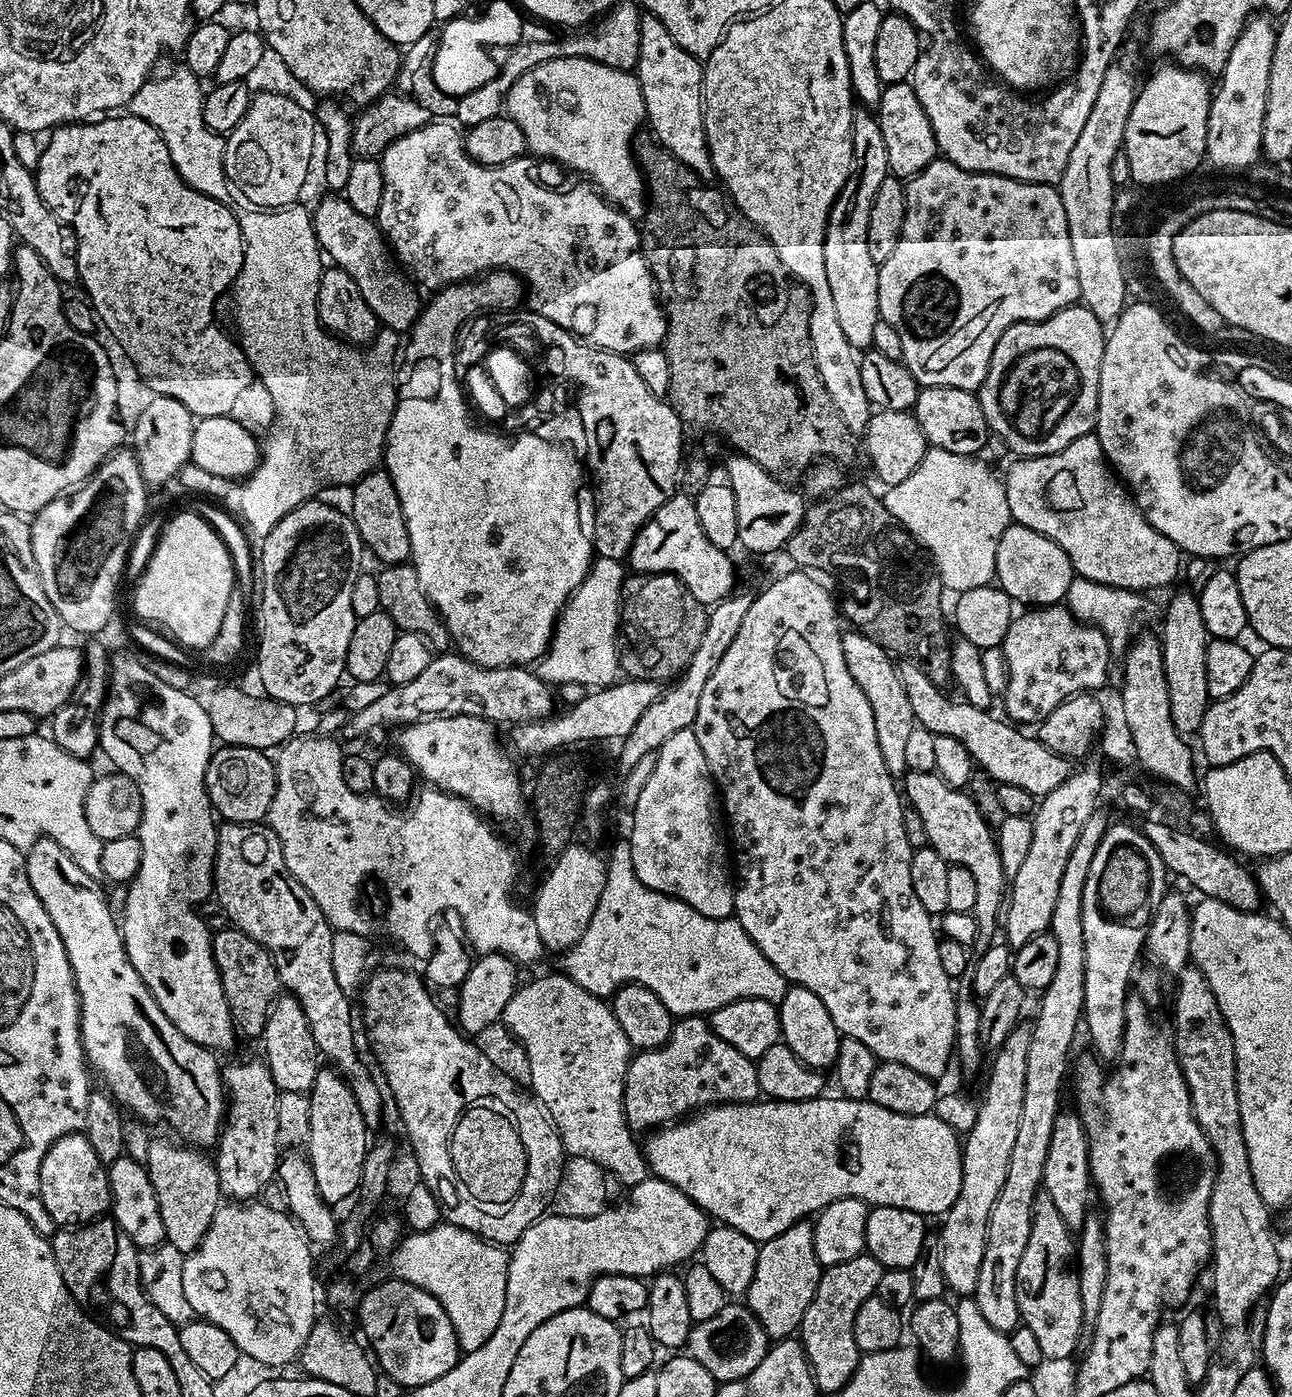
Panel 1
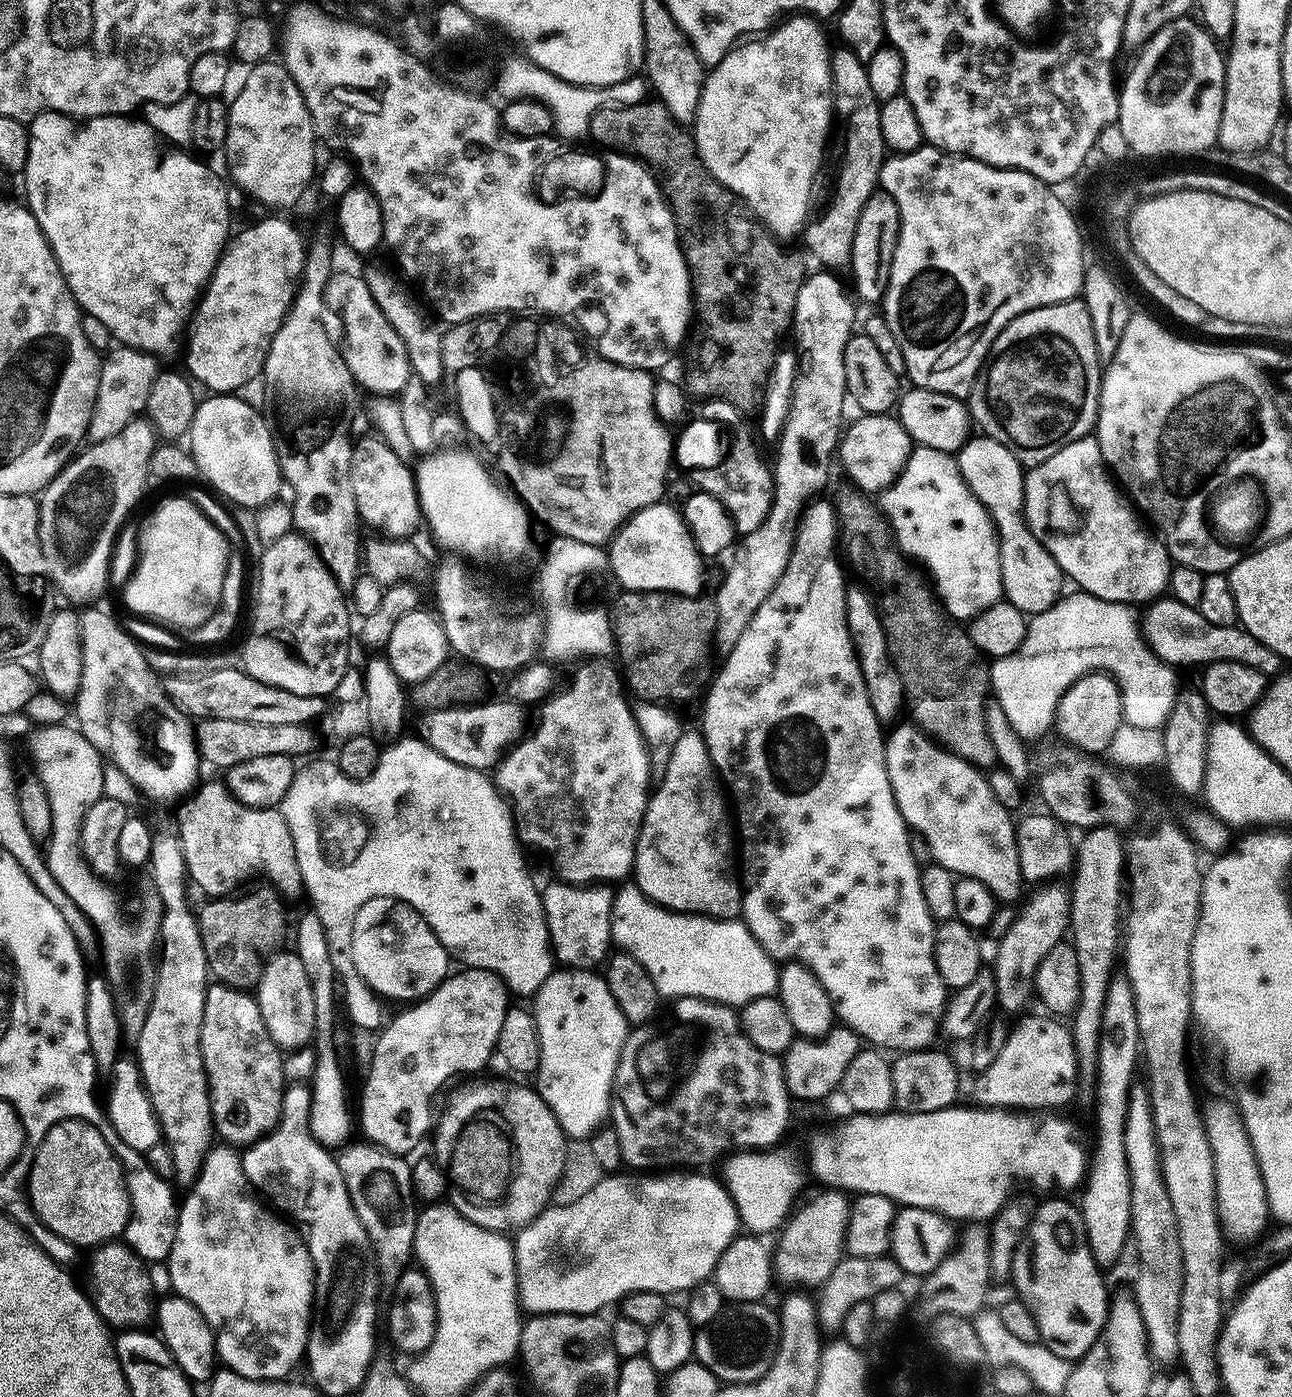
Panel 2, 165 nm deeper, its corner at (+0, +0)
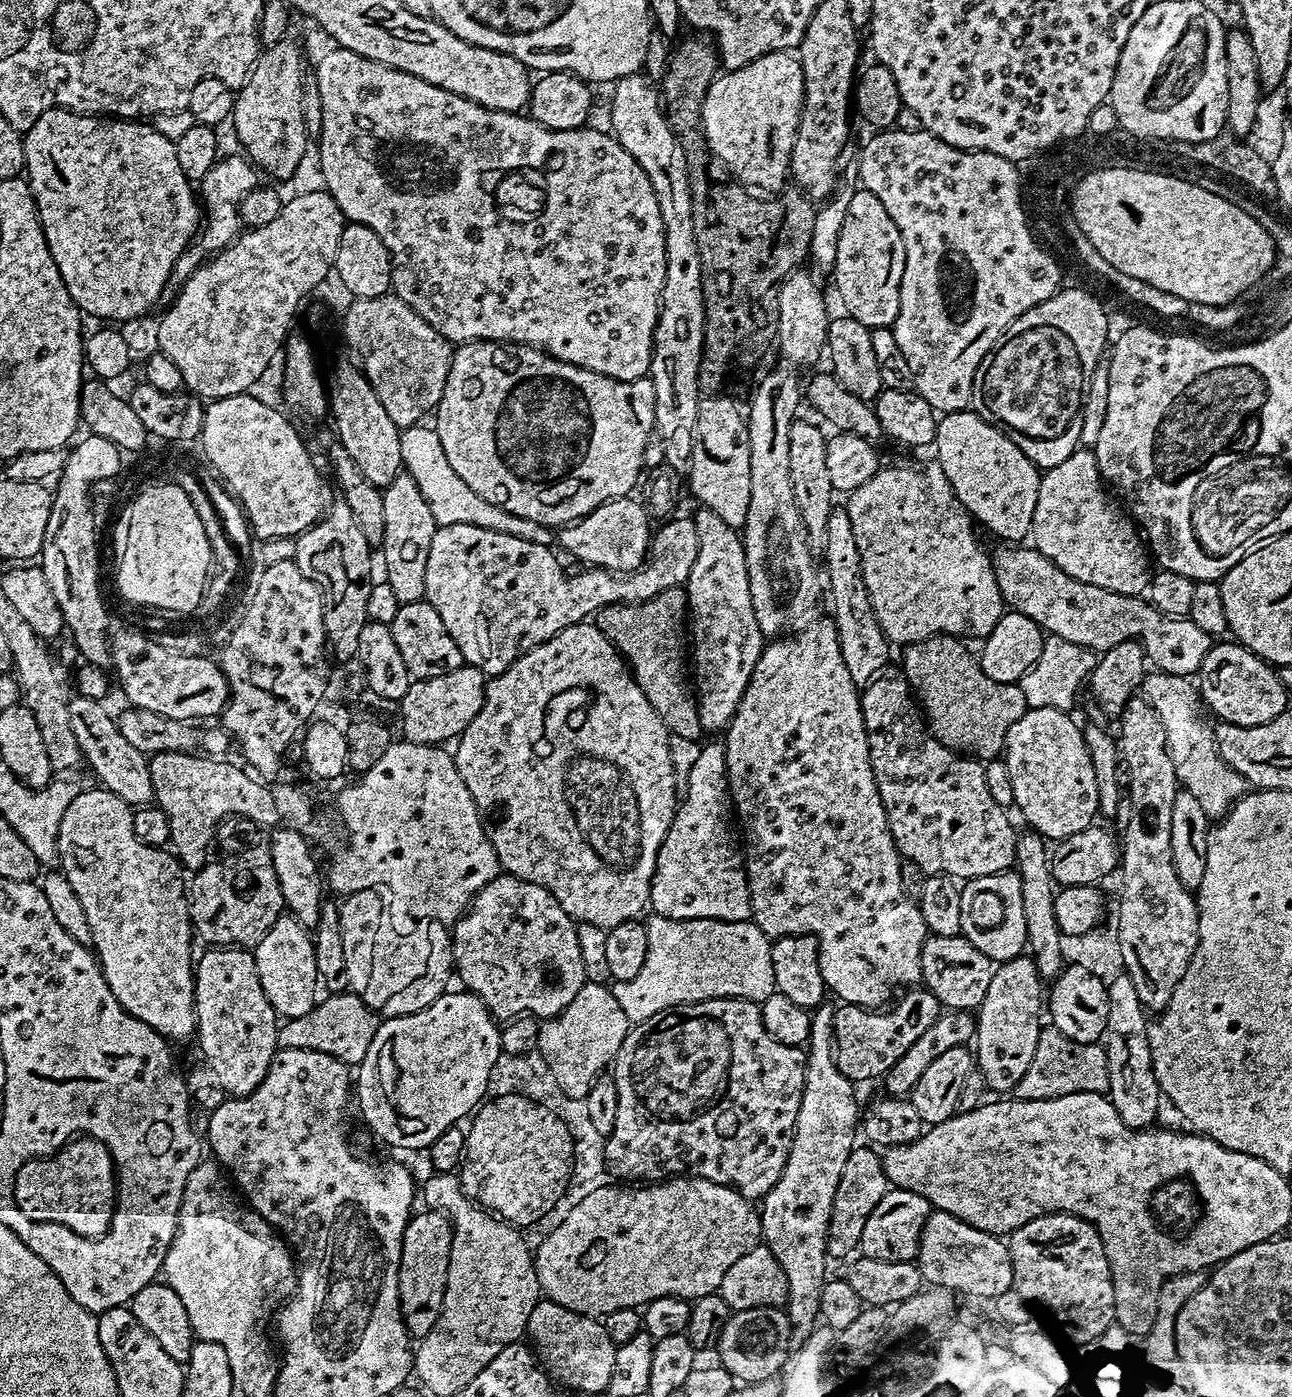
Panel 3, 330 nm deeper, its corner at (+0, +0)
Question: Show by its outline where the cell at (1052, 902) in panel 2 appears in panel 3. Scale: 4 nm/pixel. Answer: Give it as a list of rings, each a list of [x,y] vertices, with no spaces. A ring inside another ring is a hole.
[[[1017,954],[993,971],[990,990],[986,990],[986,998],[978,1006],[974,1037],[974,1058],[992,1092],[1004,1094],[1007,1088],[1008,1091],[1015,1089],[1022,1074],[1026,1074],[1026,1066],[1030,1066],[1030,1058],[1034,1058],[1034,1050],[1038,1050],[1040,1012],[1042,1016],[1045,1004],[1046,988],[1040,966],[1031,955]]]

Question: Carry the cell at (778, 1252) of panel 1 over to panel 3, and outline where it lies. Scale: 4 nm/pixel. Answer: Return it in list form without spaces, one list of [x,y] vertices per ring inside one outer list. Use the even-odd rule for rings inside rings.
[[[857,1146],[852,1149],[846,1162],[846,1170],[842,1170],[842,1178],[838,1182],[832,1220],[828,1224],[828,1255],[832,1258],[848,1255],[851,1257],[859,1249],[866,1218],[870,1218],[870,1210],[874,1210],[878,1202],[882,1202],[890,1187],[881,1153],[875,1147],[867,1147]]]

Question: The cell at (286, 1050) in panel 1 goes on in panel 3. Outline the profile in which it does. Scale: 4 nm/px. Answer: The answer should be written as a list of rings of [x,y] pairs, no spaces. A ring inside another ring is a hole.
[[[281,914],[266,930],[266,934],[254,945],[256,958],[256,973],[262,982],[262,990],[270,1002],[270,1006],[276,1012],[277,1017],[291,1018],[305,1015],[317,1003],[316,986],[318,988],[318,975],[315,966],[315,946],[310,937],[309,929],[303,928],[301,924],[290,914]]]

